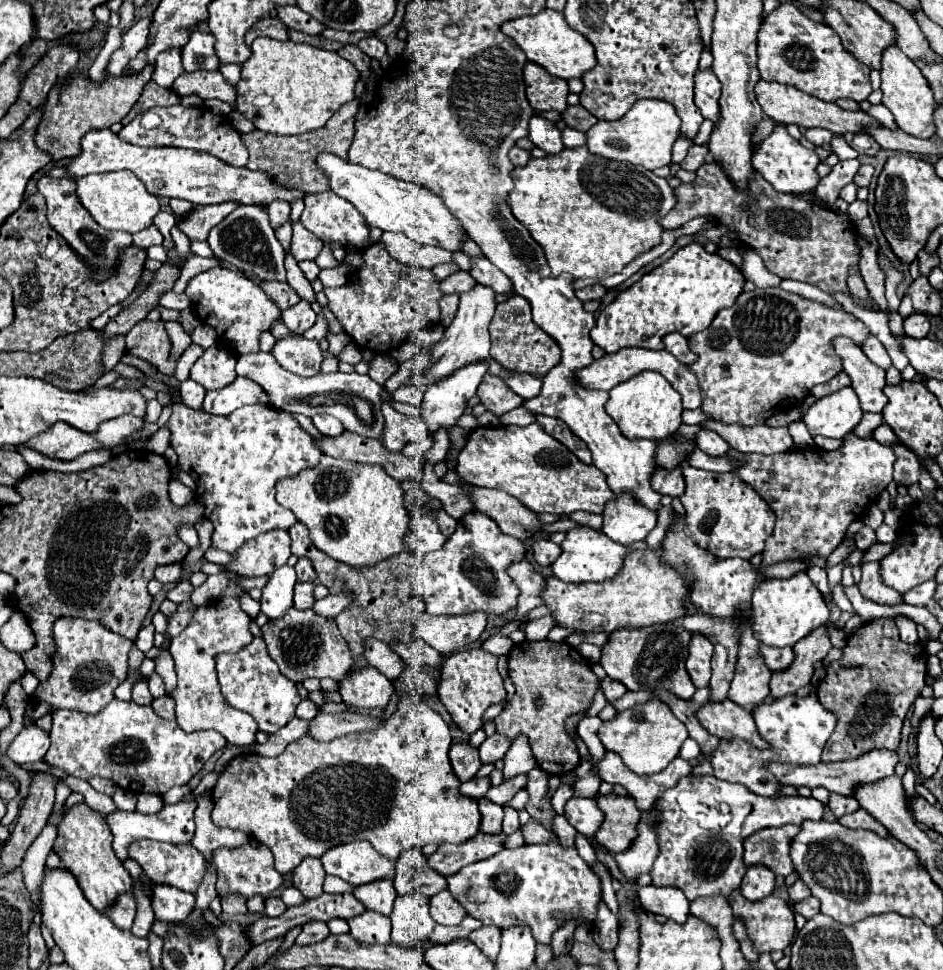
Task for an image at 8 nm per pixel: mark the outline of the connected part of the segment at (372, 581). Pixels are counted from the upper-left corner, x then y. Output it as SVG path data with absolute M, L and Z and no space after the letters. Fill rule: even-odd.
M296 522L288 530L288 534L292 540L292 544L290 544L292 554L296 558L306 556L312 560L314 570L318 574L318 582L324 584L330 594L350 592L354 596L354 600L334 618L334 622L338 624L338 630L342 632L342 638L346 640L346 644L350 644L350 652L354 652L354 656L358 656L358 664L354 664L354 672L368 666L368 664L362 664L362 648L368 638L382 640L384 644L394 644L394 640L396 640L400 644L410 646L414 642L414 638L416 638L414 624L422 618L426 608L422 604L422 598L416 596L410 574L408 574L410 552L390 556L388 560L382 560L374 568L358 570L358 568L352 568L338 560L332 560L330 556L326 556L324 552L314 548L308 540L308 530L304 524Z

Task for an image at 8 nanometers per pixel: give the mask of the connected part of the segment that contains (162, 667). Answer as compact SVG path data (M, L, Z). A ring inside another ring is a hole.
M164 648L164 652L154 658L154 664L156 664L154 672L162 678L166 692L172 692L176 688L176 672L174 672L174 660L172 660L168 648Z

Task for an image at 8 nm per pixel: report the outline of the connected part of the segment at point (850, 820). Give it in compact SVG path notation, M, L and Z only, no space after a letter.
M858 808L858 810L852 812L852 814L844 814L838 822L840 822L842 826L846 826L846 828L862 828L862 830L872 830L872 832L876 832L878 836L888 836L886 828L882 828L882 824L878 824L864 808Z

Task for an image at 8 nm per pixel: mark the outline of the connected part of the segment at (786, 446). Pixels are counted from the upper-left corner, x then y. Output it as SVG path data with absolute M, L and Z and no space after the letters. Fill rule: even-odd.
M716 420L704 422L704 428L720 434L734 450L742 454L778 454L786 452L794 446L788 428L772 428L772 426L738 426L738 424L722 424Z

